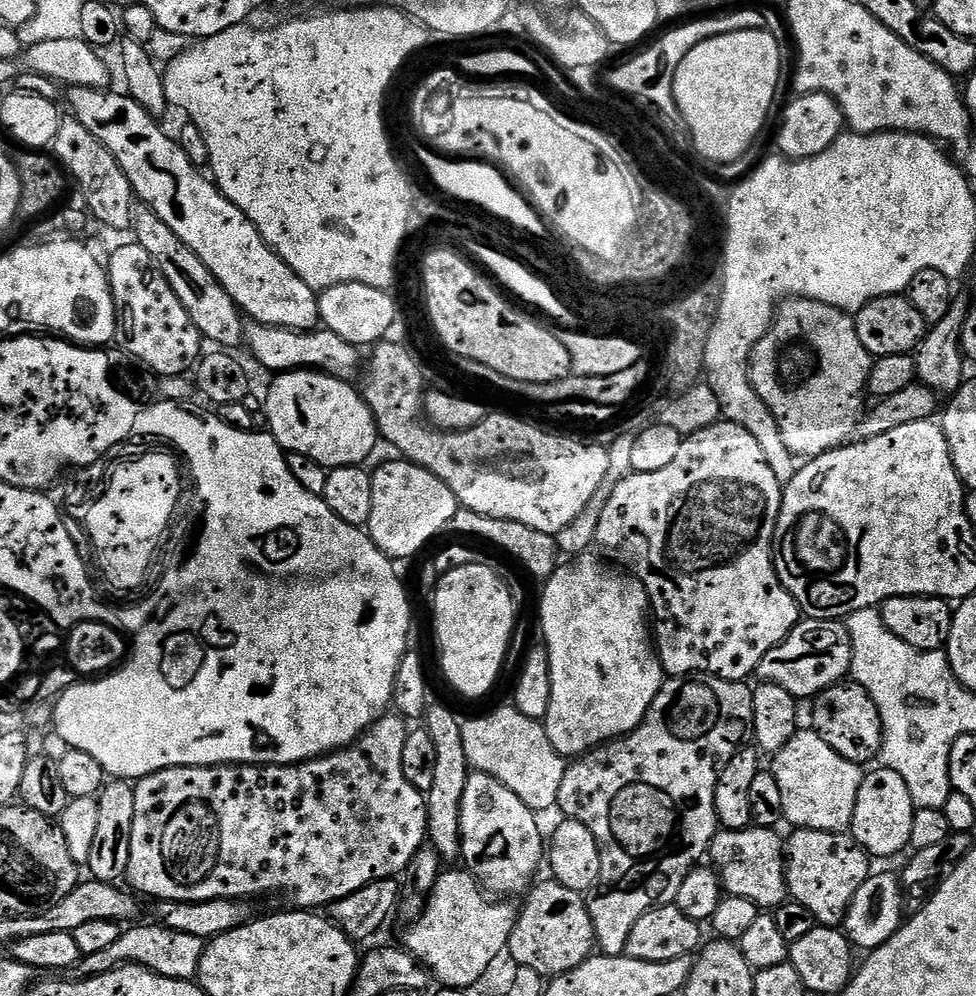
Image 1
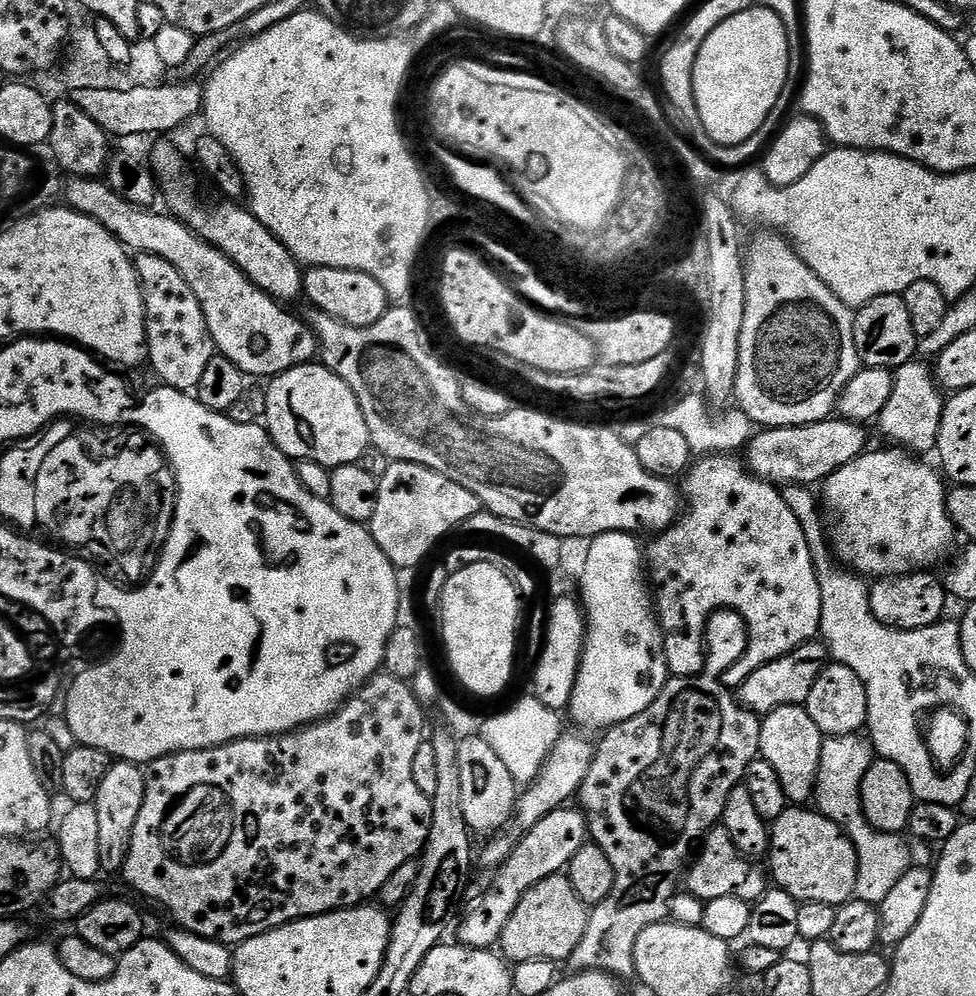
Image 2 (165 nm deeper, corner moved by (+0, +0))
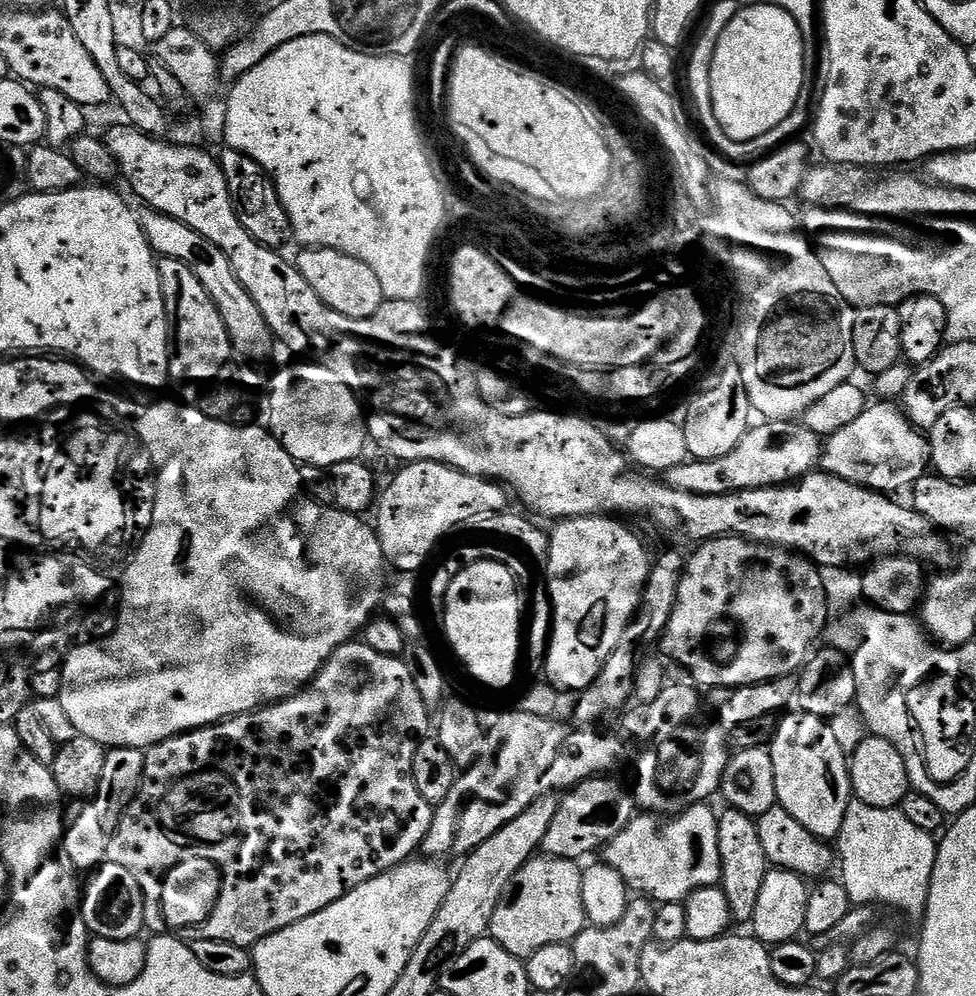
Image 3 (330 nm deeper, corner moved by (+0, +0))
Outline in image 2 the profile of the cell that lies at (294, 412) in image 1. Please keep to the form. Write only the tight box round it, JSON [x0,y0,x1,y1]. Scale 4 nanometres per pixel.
[264,363,370,469]

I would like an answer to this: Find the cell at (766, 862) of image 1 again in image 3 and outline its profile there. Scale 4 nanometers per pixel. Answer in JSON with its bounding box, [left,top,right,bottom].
[602,802,722,905]

